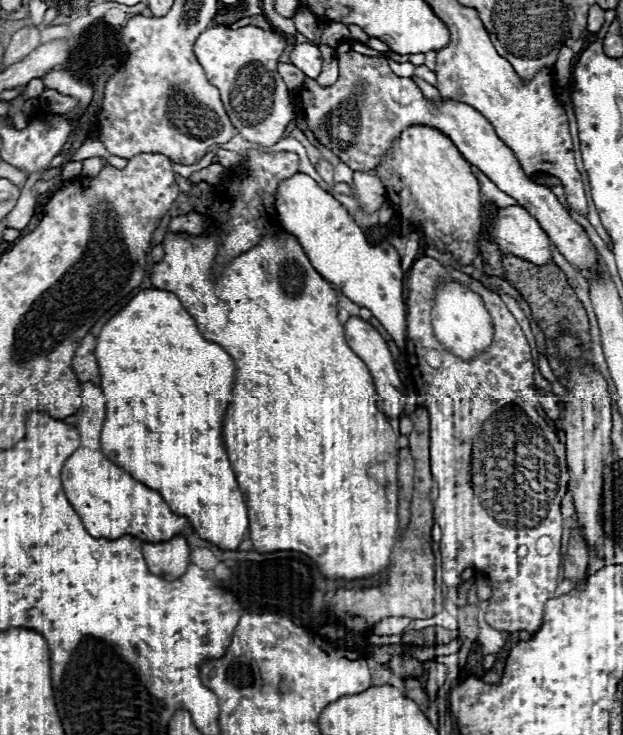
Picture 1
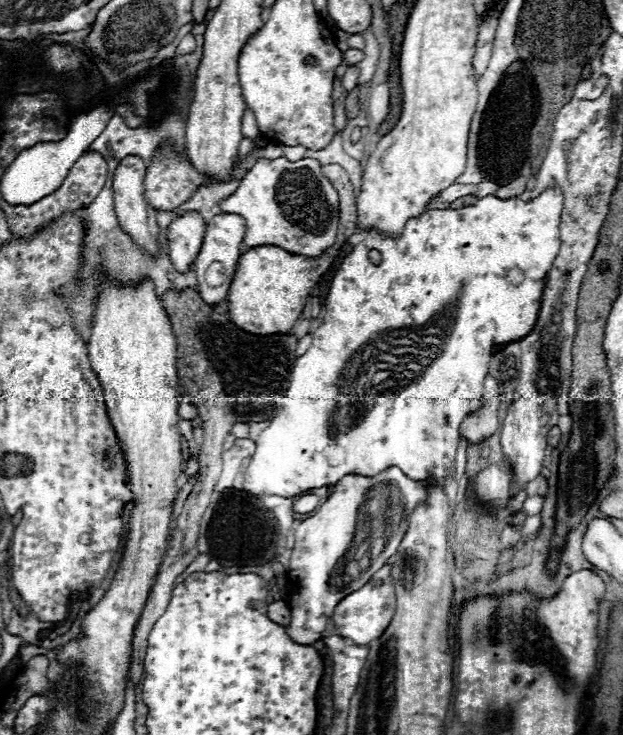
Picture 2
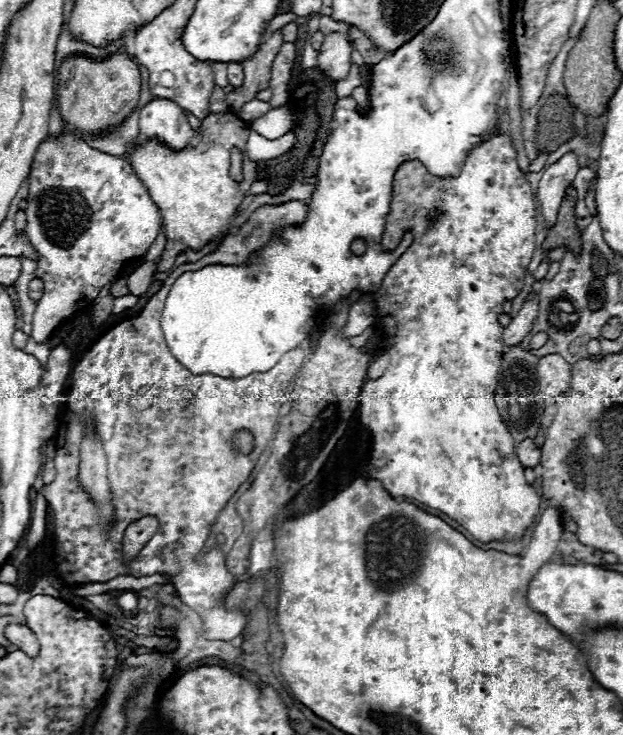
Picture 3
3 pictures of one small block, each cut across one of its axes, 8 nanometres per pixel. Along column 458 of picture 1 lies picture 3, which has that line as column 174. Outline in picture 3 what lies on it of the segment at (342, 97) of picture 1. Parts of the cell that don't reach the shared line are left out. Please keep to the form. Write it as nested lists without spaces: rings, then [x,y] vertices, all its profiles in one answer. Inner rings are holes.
[[[156,98],[140,110],[140,134],[144,138],[156,138],[172,150],[182,150],[196,132],[176,102]]]

